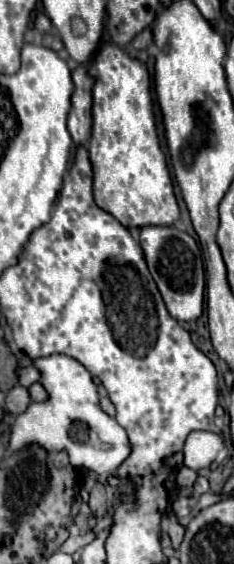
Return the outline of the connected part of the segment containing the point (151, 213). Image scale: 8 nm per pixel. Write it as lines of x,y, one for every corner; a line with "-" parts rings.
106,42
94,56
88,74
94,78
94,124
88,146
94,201
126,228
174,224
180,218
180,208
156,132
148,68
120,46

